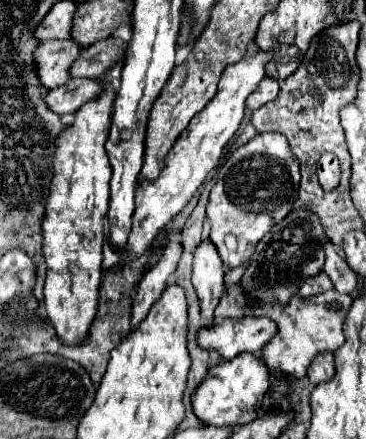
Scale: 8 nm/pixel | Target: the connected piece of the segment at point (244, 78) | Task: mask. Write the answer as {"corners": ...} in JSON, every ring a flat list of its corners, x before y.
{"corners":[[255,43,249,45,245,57,237,63,225,67,217,95,199,111,187,129,179,135,173,149,165,157,165,169,155,181,141,181,135,193,135,213,133,213,133,231,129,235,127,251,133,255,141,255,155,239,155,235,189,203,193,193,201,187,205,177,219,165,223,147,227,141,237,133,243,113,245,113,245,99,257,89,261,79,265,77,265,67,273,59,275,51,263,51]]}

